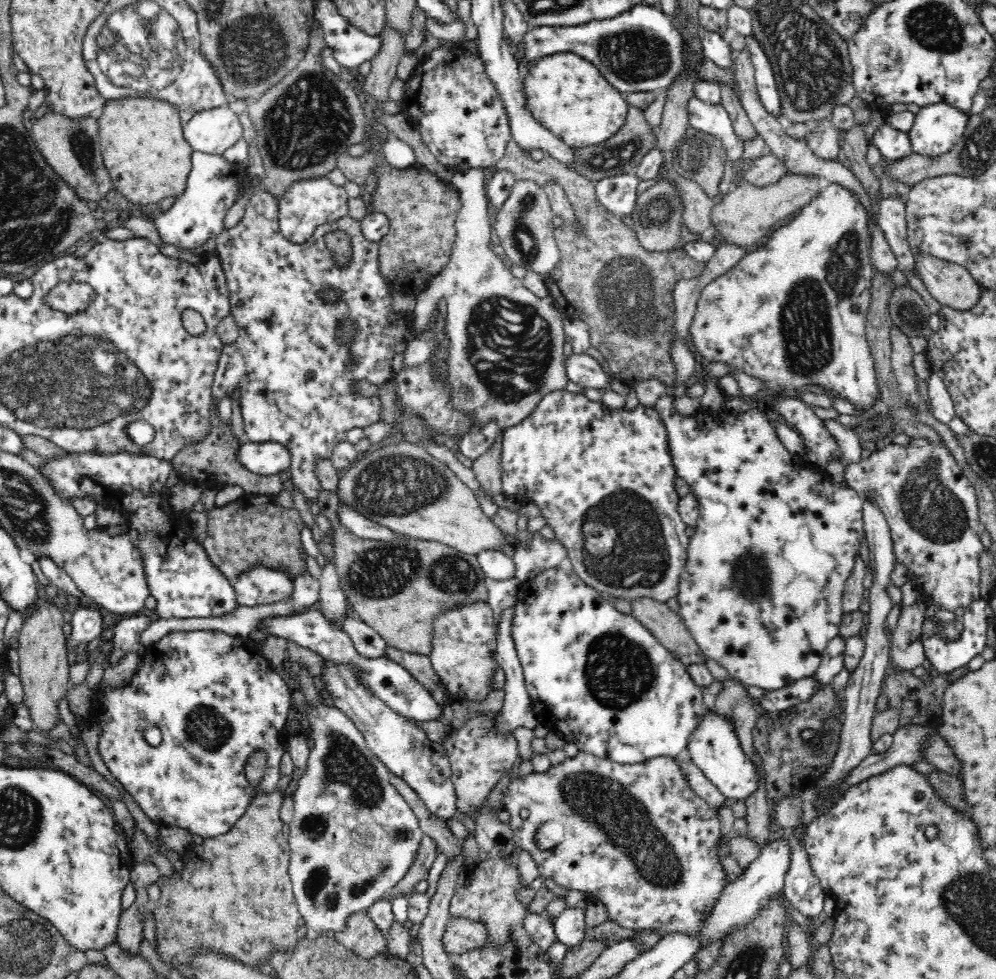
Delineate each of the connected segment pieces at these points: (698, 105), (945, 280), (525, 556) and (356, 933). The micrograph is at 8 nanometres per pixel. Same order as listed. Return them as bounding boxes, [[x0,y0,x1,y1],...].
[[688,97,744,161],[913,253,980,310],[512,533,565,582],[337,911,386,958]]

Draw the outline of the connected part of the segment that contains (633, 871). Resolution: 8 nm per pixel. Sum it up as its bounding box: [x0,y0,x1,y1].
[501,751,726,936]

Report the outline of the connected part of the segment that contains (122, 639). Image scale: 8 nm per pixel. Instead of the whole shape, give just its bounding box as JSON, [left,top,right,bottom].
[110,614,150,664]

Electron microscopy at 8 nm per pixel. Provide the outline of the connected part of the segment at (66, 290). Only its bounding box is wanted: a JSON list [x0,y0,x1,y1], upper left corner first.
[45,283,95,315]

